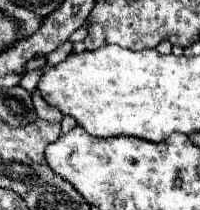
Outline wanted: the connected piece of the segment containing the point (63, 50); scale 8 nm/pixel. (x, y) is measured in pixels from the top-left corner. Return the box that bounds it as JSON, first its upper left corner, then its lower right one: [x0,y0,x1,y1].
[46,41,74,67]

